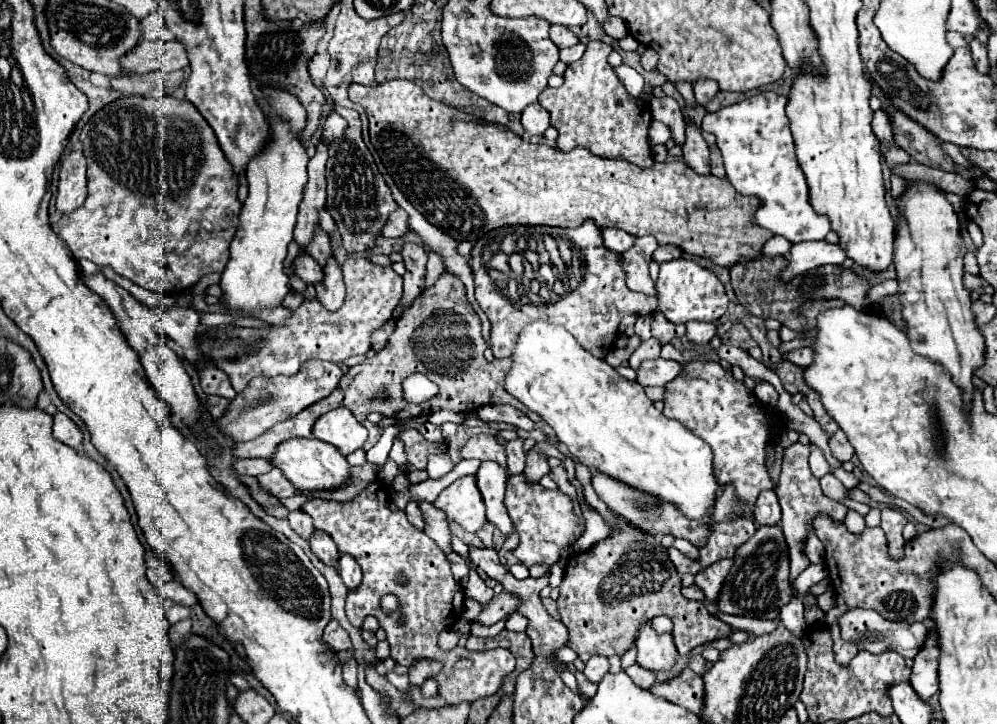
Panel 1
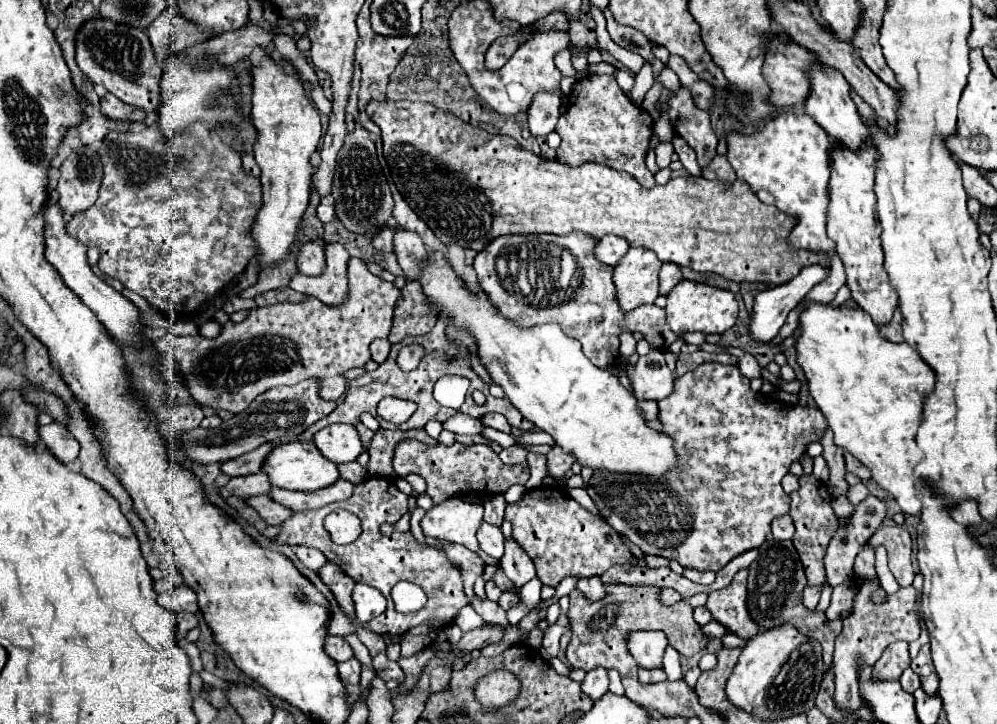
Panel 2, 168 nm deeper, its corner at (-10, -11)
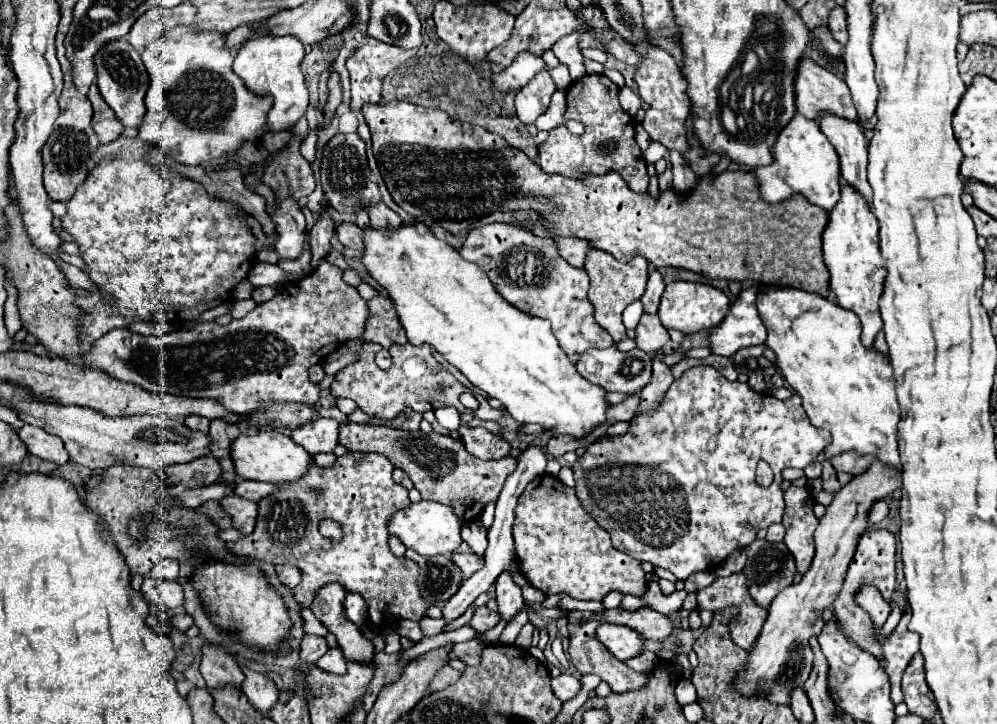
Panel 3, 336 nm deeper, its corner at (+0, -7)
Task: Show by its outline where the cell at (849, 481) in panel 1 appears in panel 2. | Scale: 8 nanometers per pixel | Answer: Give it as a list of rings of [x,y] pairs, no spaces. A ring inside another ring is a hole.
[[[868,495],[856,505],[854,515],[844,525],[840,525],[828,545],[828,553],[824,559],[828,583],[832,587],[840,585],[840,581],[850,581],[856,553],[880,527],[884,515],[886,505],[878,497]]]

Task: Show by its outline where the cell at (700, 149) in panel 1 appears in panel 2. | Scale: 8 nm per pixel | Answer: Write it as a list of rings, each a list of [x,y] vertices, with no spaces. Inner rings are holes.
[[[686,87],[672,93],[668,107],[670,107],[668,115],[672,121],[672,129],[680,133],[688,141],[688,145],[696,151],[698,165],[702,169],[708,167],[716,155],[716,143],[718,143],[718,137],[710,127],[708,111],[702,111],[694,105],[692,95]]]

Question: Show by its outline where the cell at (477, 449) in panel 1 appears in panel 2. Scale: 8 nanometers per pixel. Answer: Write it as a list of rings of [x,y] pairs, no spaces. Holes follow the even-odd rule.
[[[404,439],[396,445],[394,453],[394,473],[398,477],[406,477],[410,473],[420,475],[428,483],[428,495],[442,503],[448,497],[462,497],[466,495],[466,489],[472,487],[480,495],[494,495],[504,493],[516,483],[526,483],[530,473],[528,465],[506,465],[500,461],[498,453],[492,451],[490,445],[460,445],[454,443],[452,447],[446,447],[442,443],[430,447],[416,439]]]

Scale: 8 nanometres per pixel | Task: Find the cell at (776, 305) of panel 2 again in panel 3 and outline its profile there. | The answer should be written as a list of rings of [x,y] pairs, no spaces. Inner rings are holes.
[[[744,289],[732,303],[726,319],[708,333],[710,351],[722,357],[734,357],[742,347],[762,345],[766,339],[766,327],[756,311],[758,289]]]

